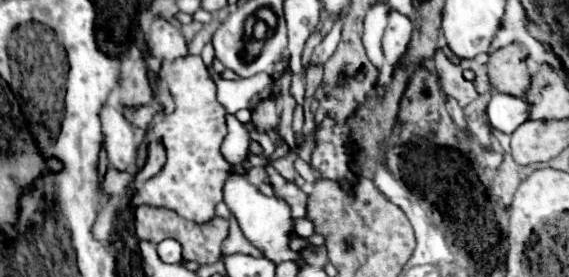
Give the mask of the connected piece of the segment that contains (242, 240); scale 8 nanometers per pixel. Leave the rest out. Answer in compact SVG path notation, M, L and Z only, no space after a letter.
M230 217L230 235L222 243L222 255L226 257L226 255L232 255L232 253L244 253L244 255L260 257L260 251L256 251L256 247L252 247L252 243L244 237L242 229L238 227L236 217Z

